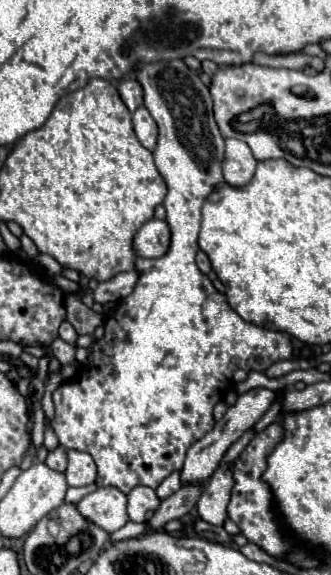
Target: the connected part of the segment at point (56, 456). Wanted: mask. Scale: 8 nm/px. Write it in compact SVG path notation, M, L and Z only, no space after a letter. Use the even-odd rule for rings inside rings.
M58 446L56 450L48 452L46 464L48 464L52 470L64 472L64 470L66 470L66 448L64 448L64 446Z

